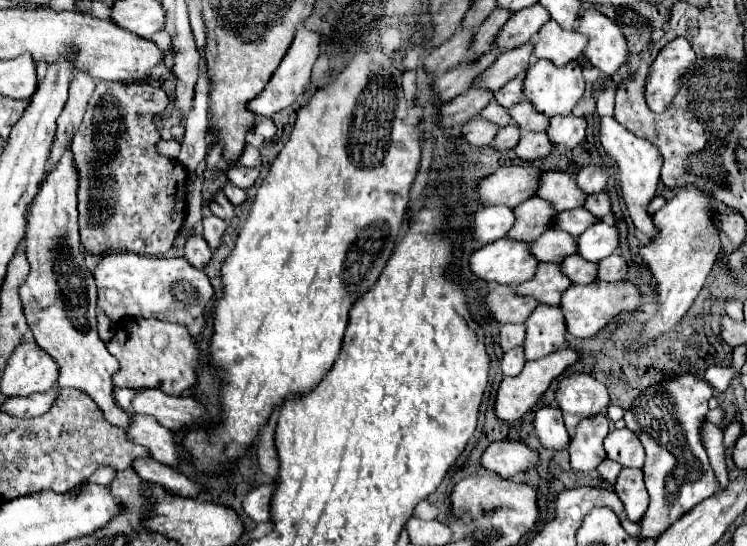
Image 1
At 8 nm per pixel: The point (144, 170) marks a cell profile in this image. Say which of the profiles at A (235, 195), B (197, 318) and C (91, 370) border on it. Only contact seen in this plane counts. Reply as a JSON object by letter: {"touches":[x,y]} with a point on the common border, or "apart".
{"A":"apart","B":{"touches":[133,253]},"C":{"touches":[77,197]}}

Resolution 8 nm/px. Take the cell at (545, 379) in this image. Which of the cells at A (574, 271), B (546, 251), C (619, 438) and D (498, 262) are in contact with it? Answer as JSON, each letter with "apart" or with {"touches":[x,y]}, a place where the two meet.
{"A":"apart","B":"apart","C":"apart","D":"apart"}

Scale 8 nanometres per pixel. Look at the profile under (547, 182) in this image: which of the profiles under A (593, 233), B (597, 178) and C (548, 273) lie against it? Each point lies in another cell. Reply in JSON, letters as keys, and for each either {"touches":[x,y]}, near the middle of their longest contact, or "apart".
{"A":"apart","B":{"touches":[578,186]},"C":"apart"}

